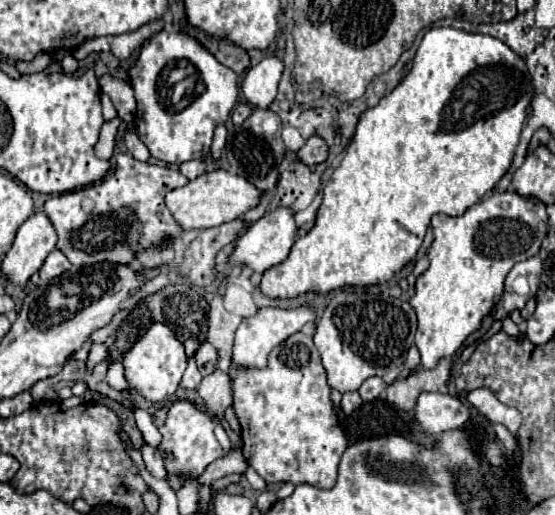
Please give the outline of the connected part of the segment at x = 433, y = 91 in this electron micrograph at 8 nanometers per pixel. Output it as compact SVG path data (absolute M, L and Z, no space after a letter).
M432 27L424 35L424 39L418 47L418 53L414 57L414 65L412 65L410 73L404 77L404 81L392 93L382 97L376 107L368 109L360 117L354 139L352 139L350 147L346 149L346 155L342 157L340 165L332 171L330 179L324 185L322 203L320 203L320 209L316 213L314 227L306 233L306 237L296 239L296 243L292 245L286 261L270 267L262 275L260 291L264 295L268 295L270 299L294 299L294 297L298 297L302 293L308 293L308 291L328 295L330 291L340 289L340 287L368 287L368 285L380 285L380 283L390 281L396 273L400 273L416 257L416 253L418 253L418 249L424 241L424 235L426 235L426 229L430 225L432 215L436 215L436 213L462 215L470 205L478 203L484 193L494 189L494 185L508 171L512 159L514 159L514 151L516 151L516 145L520 141L520 133L522 133L522 127L524 127L524 121L526 121L526 109L528 109L530 101L532 101L532 83L530 83L526 63L506 43L502 43L496 37L490 37L490 35L466 33L466 31L452 29L452 27L448 27L448 29Z

